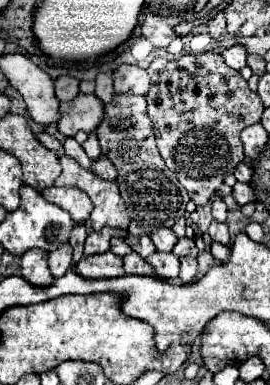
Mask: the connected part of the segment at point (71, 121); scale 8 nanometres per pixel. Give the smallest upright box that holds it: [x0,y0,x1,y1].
[57,94,103,136]

